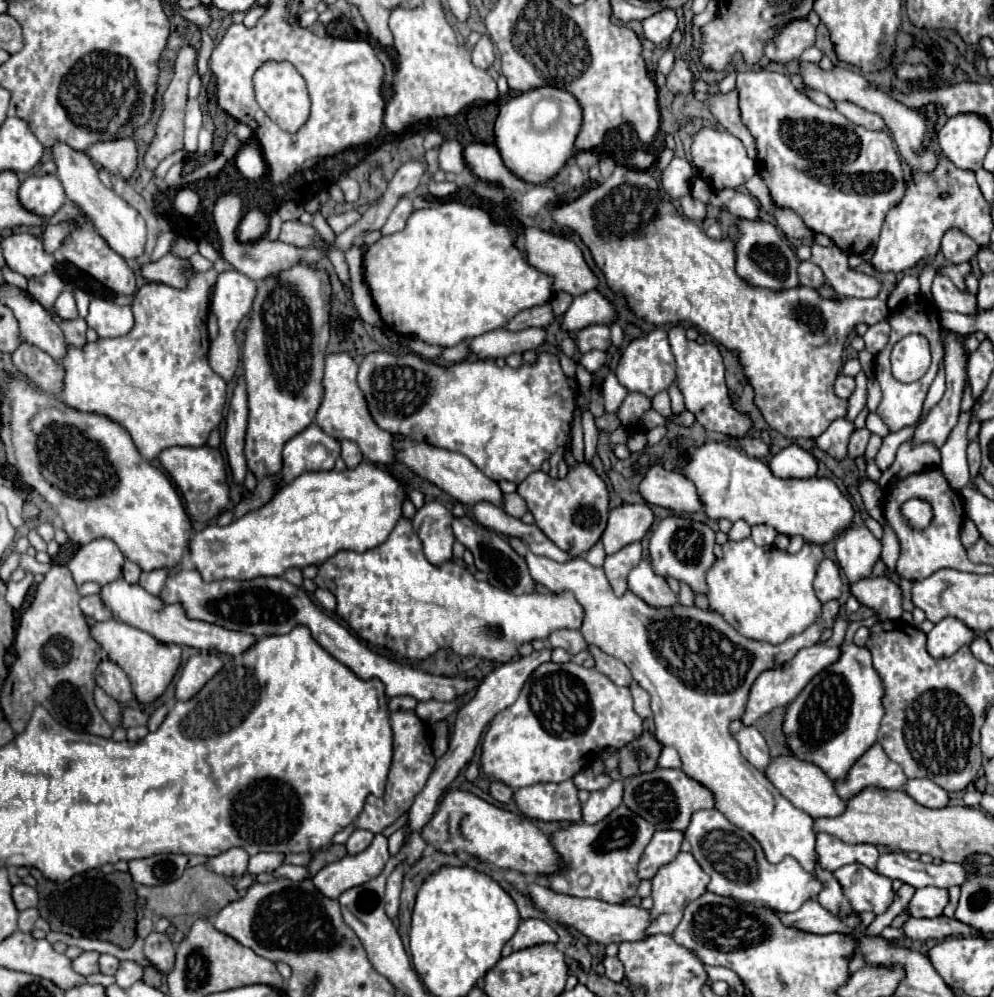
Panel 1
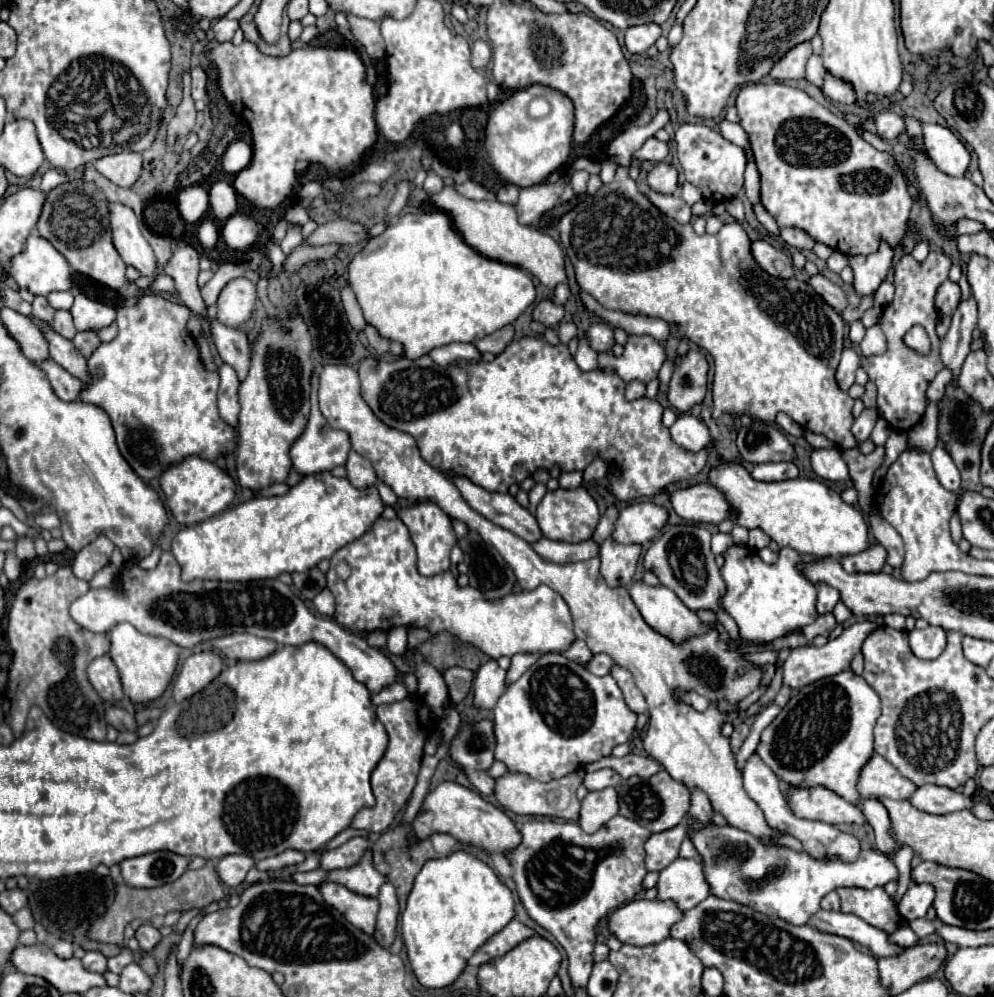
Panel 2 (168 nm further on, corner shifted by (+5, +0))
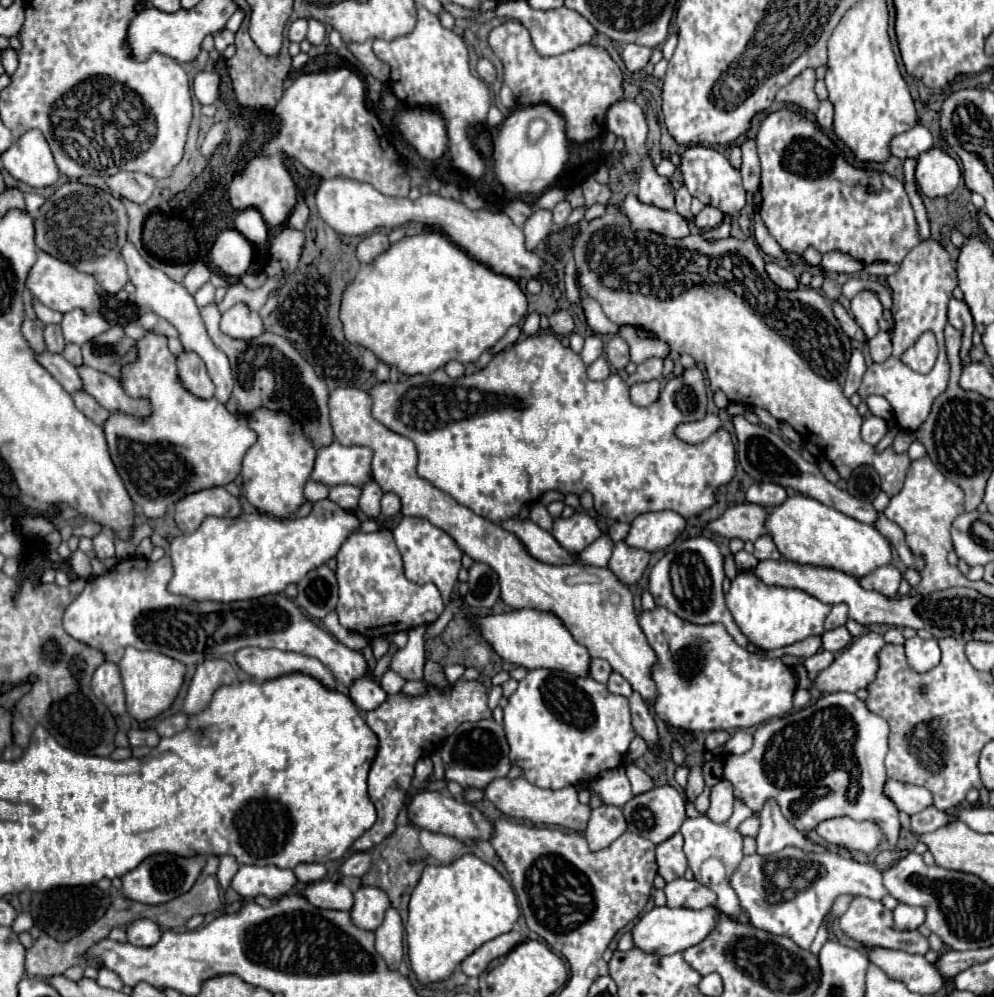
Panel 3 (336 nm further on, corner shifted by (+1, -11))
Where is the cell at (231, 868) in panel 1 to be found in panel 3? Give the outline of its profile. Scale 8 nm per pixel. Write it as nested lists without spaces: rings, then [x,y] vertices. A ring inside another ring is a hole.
[[[241,865],[237,875],[231,881],[231,887],[245,899],[253,899],[257,895],[265,895],[269,899],[279,899],[295,883],[297,883],[297,877],[291,869]]]

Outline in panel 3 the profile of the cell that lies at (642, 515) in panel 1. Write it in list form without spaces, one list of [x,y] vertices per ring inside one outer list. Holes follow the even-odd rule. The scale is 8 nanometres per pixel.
[[[675,511],[643,513],[631,523],[631,531],[625,541],[631,547],[639,547],[653,553],[671,545],[685,529],[685,525],[685,519]]]

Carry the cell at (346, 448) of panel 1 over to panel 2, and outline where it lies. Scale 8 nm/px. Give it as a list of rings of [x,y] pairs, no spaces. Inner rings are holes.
[[[355,450],[349,452],[345,468],[347,468],[349,482],[355,488],[365,488],[365,486],[371,486],[371,484],[377,482],[377,476],[375,476],[375,470],[373,470],[371,462],[365,460],[363,456],[359,456]]]

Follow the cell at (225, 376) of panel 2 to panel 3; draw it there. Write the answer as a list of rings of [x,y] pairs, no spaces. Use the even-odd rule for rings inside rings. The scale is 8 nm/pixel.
[[[127,243],[123,247],[123,257],[125,257],[125,263],[127,263],[127,269],[129,269],[129,279],[131,283],[135,285],[135,303],[145,309],[145,311],[153,311],[157,313],[159,317],[163,317],[165,321],[169,321],[177,333],[179,333],[179,341],[183,343],[183,349],[185,351],[191,351],[191,353],[197,353],[205,367],[207,367],[207,373],[211,377],[211,381],[215,383],[215,397],[221,401],[221,403],[227,403],[231,391],[233,391],[233,379],[231,379],[231,369],[229,369],[229,359],[227,355],[223,355],[223,351],[219,351],[215,347],[215,343],[211,341],[207,329],[205,329],[205,323],[199,315],[199,307],[195,305],[195,299],[193,295],[181,285],[181,283],[175,283],[171,281],[163,271],[159,269],[153,269],[151,265],[147,265],[141,255],[137,253],[137,249]]]

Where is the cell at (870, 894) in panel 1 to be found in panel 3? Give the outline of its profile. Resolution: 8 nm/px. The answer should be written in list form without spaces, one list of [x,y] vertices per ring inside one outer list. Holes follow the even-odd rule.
[[[855,897],[849,905],[849,909],[839,917],[839,927],[841,931],[857,941],[859,945],[867,949],[883,947],[883,949],[895,949],[895,951],[907,951],[915,955],[925,955],[929,951],[929,941],[919,933],[919,931],[895,931],[891,911],[883,907],[881,901],[873,901],[867,897]]]

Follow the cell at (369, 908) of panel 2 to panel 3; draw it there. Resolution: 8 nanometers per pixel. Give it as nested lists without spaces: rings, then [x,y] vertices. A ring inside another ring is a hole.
[[[317,881],[309,883],[303,889],[303,897],[319,909],[341,909],[349,911],[353,907],[353,893],[343,883],[333,881]]]

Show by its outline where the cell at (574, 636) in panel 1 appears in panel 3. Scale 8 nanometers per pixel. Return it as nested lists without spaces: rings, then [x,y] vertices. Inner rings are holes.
[[[593,659],[591,661],[591,677],[599,683],[607,683],[609,675],[611,675],[611,665],[605,659]]]

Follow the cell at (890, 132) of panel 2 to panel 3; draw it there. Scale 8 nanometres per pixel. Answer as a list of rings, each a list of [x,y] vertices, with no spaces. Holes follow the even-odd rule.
[[[915,125],[911,131],[905,131],[891,141],[891,153],[899,159],[913,157],[917,159],[923,151],[929,151],[933,147],[933,139],[929,129],[923,125]]]

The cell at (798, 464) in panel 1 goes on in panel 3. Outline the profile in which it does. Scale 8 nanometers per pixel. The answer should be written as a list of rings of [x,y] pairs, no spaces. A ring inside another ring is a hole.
[[[753,483],[745,493],[747,503],[759,503],[763,507],[775,507],[785,499],[787,499],[785,489],[775,483]]]

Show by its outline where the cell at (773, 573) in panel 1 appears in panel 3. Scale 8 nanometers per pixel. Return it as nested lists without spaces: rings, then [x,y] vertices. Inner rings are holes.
[[[741,571],[731,581],[731,589],[725,595],[725,601],[737,627],[749,637],[753,645],[763,649],[779,649],[803,641],[811,635],[821,635],[827,611],[831,611],[831,605],[821,603],[801,589],[769,587],[749,571]]]

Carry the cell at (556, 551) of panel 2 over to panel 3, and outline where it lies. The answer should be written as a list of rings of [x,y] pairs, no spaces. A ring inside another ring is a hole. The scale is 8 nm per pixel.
[[[603,533],[595,543],[591,543],[585,551],[579,553],[579,561],[583,565],[595,565],[595,567],[607,567],[609,557],[613,551],[613,541],[607,533]]]

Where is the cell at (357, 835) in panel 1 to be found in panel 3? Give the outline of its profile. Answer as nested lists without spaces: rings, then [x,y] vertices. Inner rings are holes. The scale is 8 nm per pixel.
[[[353,853],[341,867],[341,873],[345,877],[363,877],[369,869],[369,863],[371,863],[371,857],[369,853]]]

